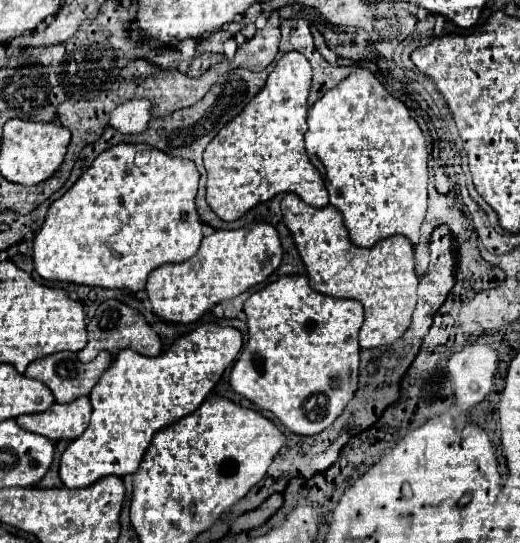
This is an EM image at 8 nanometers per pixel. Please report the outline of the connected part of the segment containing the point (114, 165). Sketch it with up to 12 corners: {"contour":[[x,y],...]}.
{"contour":[[116,144],[48,208],[44,280],[144,290],[198,252],[194,162]]}

